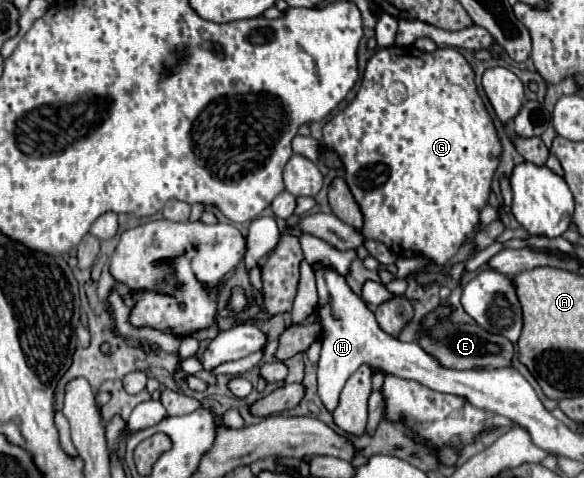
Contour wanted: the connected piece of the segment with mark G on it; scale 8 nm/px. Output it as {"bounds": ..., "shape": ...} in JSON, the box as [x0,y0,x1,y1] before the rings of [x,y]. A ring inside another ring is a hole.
{"bounds":[291,46,501,266],"shape":[[[415,46],[379,48],[369,58],[369,62],[367,62],[365,76],[363,76],[363,82],[361,82],[361,88],[359,88],[357,96],[349,102],[349,106],[343,112],[339,112],[335,118],[331,118],[325,124],[325,128],[323,128],[323,140],[317,141],[311,136],[297,134],[293,138],[293,142],[291,142],[291,146],[293,146],[293,152],[295,154],[301,154],[301,156],[305,156],[313,162],[317,162],[319,158],[320,147],[335,150],[339,154],[339,158],[343,160],[345,178],[347,178],[347,184],[351,188],[351,194],[355,196],[355,200],[357,200],[357,204],[359,204],[359,208],[363,212],[363,228],[361,228],[361,234],[365,238],[383,242],[395,256],[401,256],[401,258],[423,256],[423,258],[429,258],[437,266],[447,264],[457,254],[457,250],[461,248],[461,244],[465,242],[465,238],[479,224],[479,212],[483,210],[483,206],[489,200],[491,180],[493,180],[493,174],[497,170],[499,154],[501,154],[501,142],[497,138],[493,120],[489,118],[489,114],[487,114],[487,110],[485,110],[479,94],[477,94],[477,86],[475,86],[475,80],[473,80],[473,70],[467,64],[467,60],[455,48],[439,48],[435,52],[421,52]]]}

